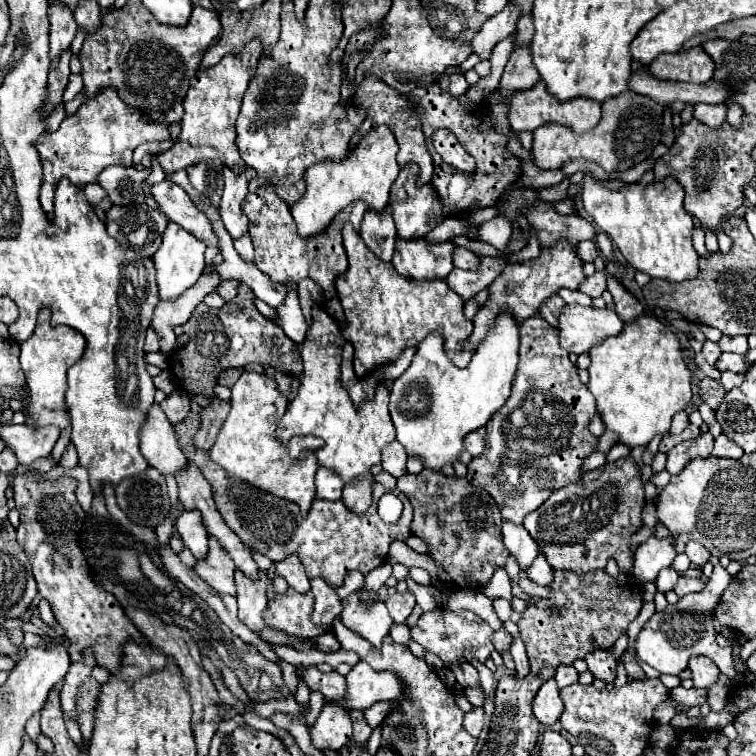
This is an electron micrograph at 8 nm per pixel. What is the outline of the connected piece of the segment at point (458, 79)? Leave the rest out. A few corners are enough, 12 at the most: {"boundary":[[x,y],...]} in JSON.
{"boundary":[[453,73],[449,79],[449,93],[463,95],[469,83],[461,73]]}

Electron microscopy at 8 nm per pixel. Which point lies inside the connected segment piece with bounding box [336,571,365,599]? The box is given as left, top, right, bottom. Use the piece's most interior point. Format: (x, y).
(353, 581)

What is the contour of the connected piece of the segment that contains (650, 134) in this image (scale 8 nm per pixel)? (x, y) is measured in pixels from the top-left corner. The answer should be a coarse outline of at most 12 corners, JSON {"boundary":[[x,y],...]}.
{"boundary":[[629,91],[597,129],[535,129],[539,169],[571,159],[623,173],[653,153],[663,105]]}

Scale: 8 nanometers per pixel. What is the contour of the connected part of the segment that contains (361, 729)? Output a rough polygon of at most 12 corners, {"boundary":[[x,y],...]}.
{"boundary":[[353,711],[349,745],[365,745],[373,729],[363,711]]}

